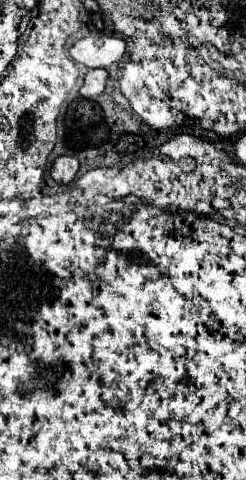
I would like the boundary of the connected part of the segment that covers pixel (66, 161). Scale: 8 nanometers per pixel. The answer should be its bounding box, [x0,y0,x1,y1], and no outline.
[51,156,79,184]

